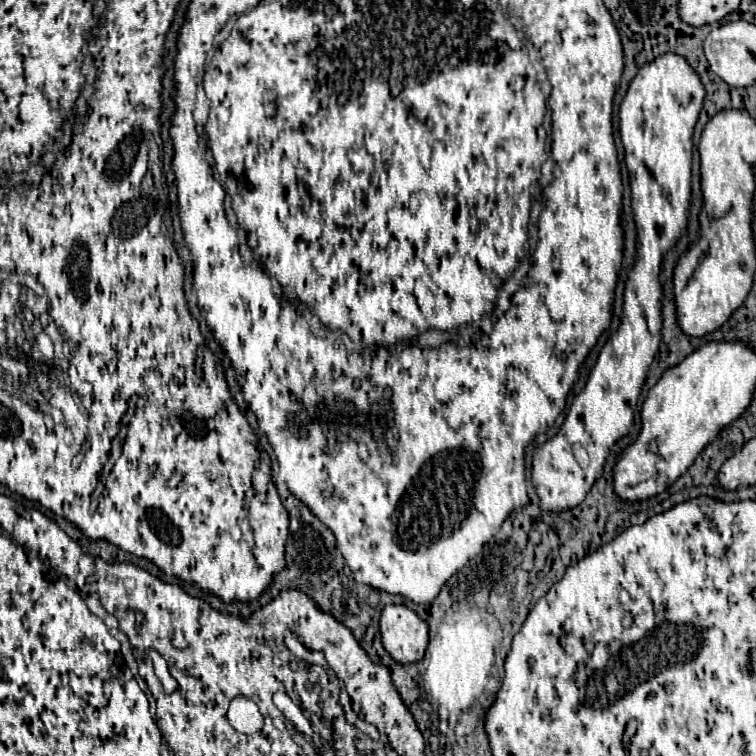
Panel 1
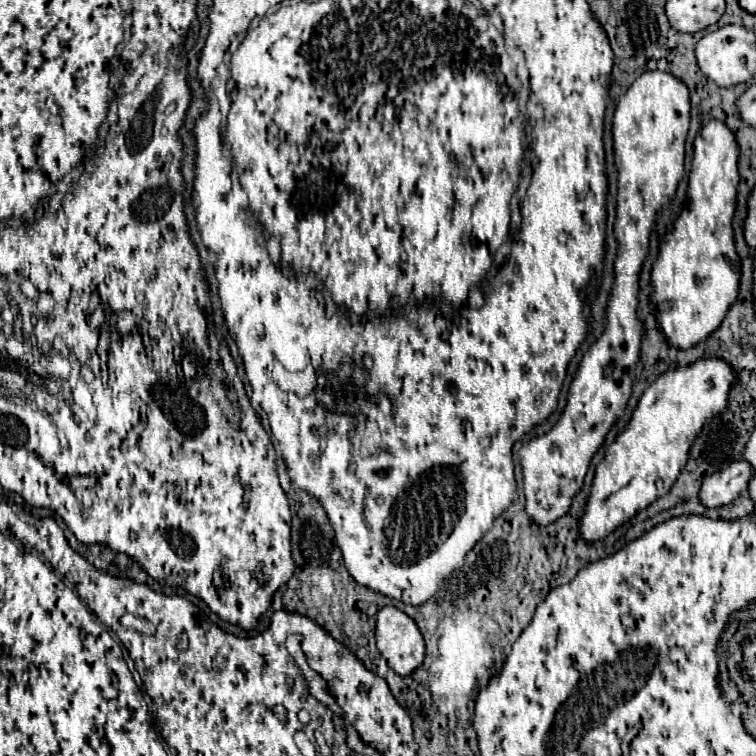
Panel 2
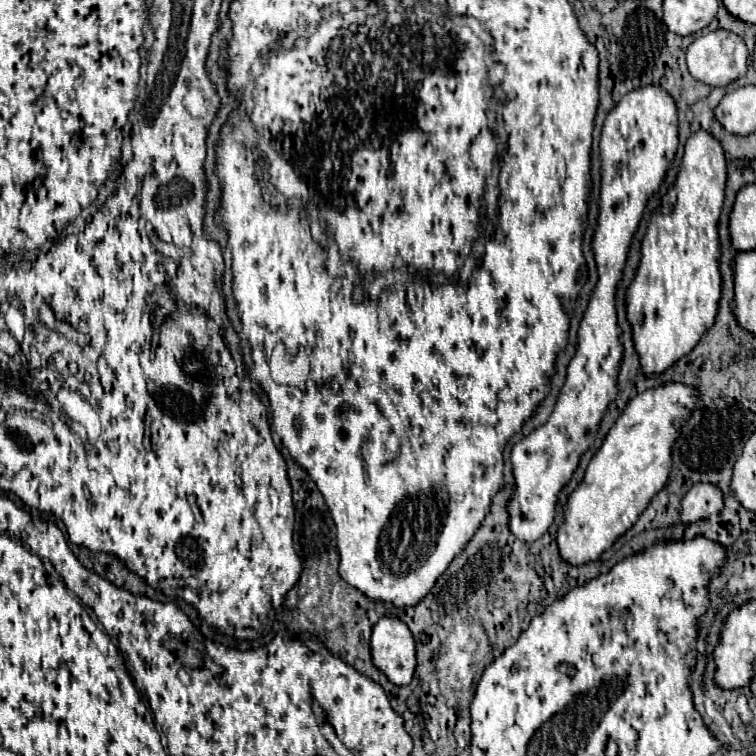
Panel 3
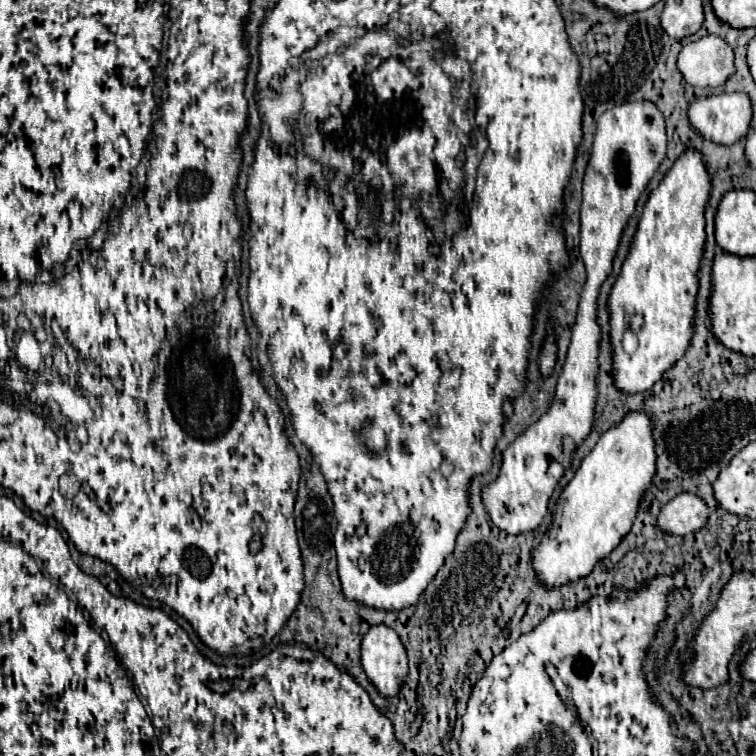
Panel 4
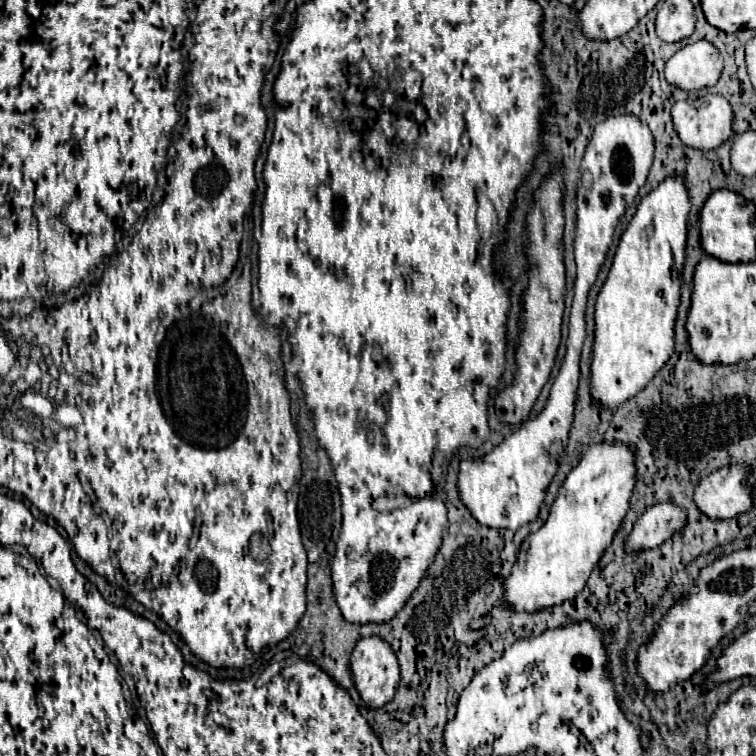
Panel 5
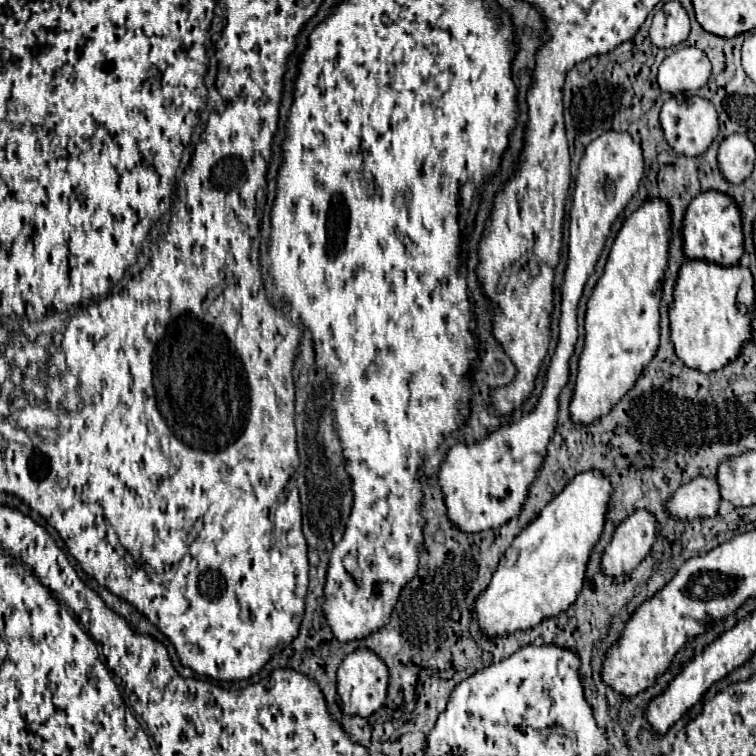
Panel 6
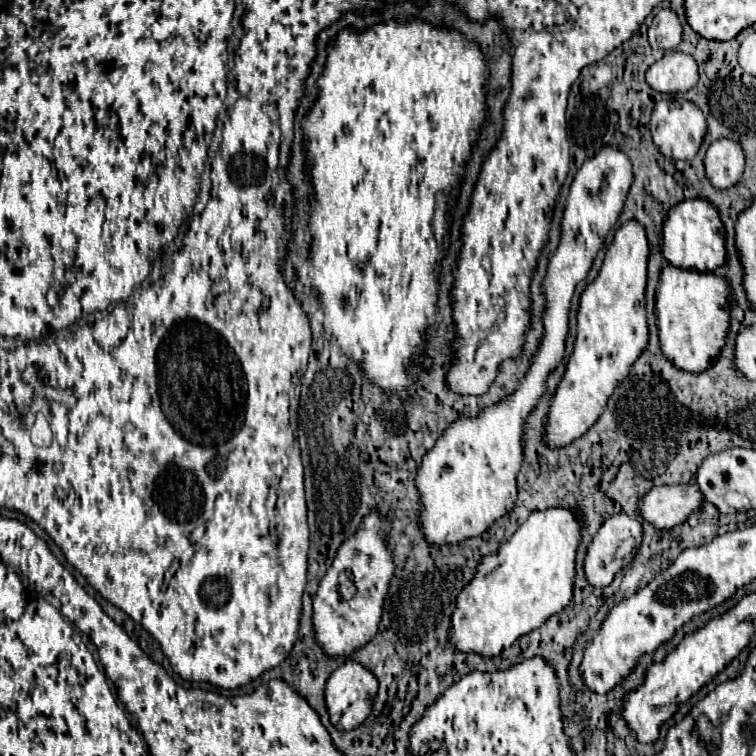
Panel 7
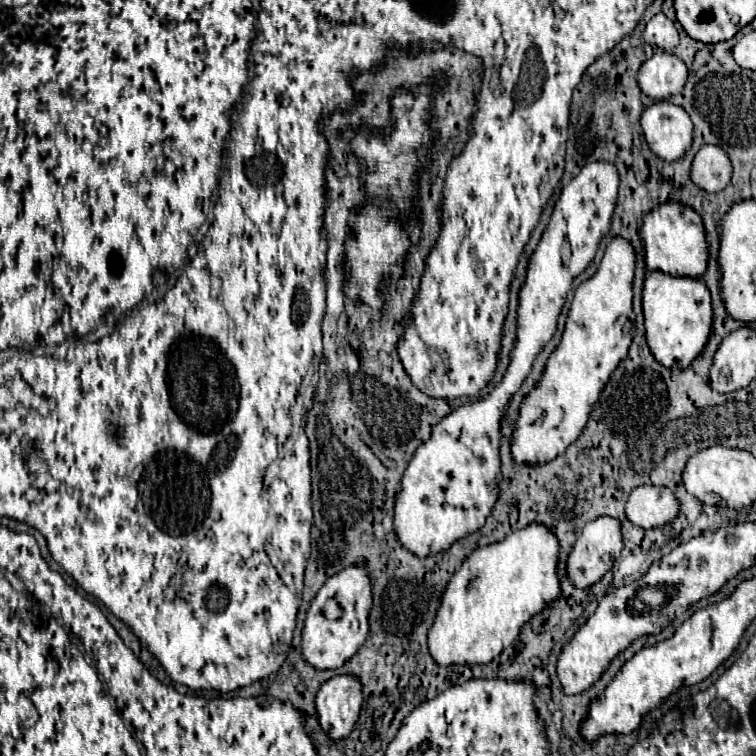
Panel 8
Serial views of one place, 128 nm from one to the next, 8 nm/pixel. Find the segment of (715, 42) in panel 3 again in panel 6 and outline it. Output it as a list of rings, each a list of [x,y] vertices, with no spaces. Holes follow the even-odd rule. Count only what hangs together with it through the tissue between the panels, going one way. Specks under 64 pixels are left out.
[[[682,46],[668,54],[658,68],[656,82],[662,92],[692,92],[702,88],[710,78],[710,62],[706,54],[692,46]]]

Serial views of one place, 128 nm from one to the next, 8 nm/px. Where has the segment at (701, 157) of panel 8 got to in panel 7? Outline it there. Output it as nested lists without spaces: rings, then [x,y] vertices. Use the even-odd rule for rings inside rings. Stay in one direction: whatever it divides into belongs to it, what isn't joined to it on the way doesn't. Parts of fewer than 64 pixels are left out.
[[[728,138],[712,142],[704,156],[704,168],[710,184],[716,190],[732,188],[744,172],[742,148]]]

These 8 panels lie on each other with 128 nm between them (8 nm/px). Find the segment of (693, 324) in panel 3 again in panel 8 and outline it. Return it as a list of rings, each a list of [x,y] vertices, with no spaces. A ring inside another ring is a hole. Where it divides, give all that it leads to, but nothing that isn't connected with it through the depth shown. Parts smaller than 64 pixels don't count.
[[[614,238],[596,274],[576,288],[560,344],[550,354],[538,384],[518,406],[510,444],[516,464],[546,464],[580,436],[594,402],[632,342],[632,278],[634,250],[624,238]]]

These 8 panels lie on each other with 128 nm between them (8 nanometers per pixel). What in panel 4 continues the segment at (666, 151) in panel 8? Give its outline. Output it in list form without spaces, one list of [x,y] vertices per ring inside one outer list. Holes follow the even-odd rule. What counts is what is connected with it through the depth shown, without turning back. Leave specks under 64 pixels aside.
[[[714,94],[688,106],[692,128],[716,144],[734,144],[750,130],[750,98],[746,94]]]

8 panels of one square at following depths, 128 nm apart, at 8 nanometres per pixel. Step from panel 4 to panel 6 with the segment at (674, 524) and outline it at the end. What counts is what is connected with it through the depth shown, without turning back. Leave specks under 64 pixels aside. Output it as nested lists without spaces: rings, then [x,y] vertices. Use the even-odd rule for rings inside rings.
[[[636,510],[618,524],[610,544],[602,554],[602,572],[606,576],[630,574],[650,552],[656,540],[656,520],[646,510]]]

